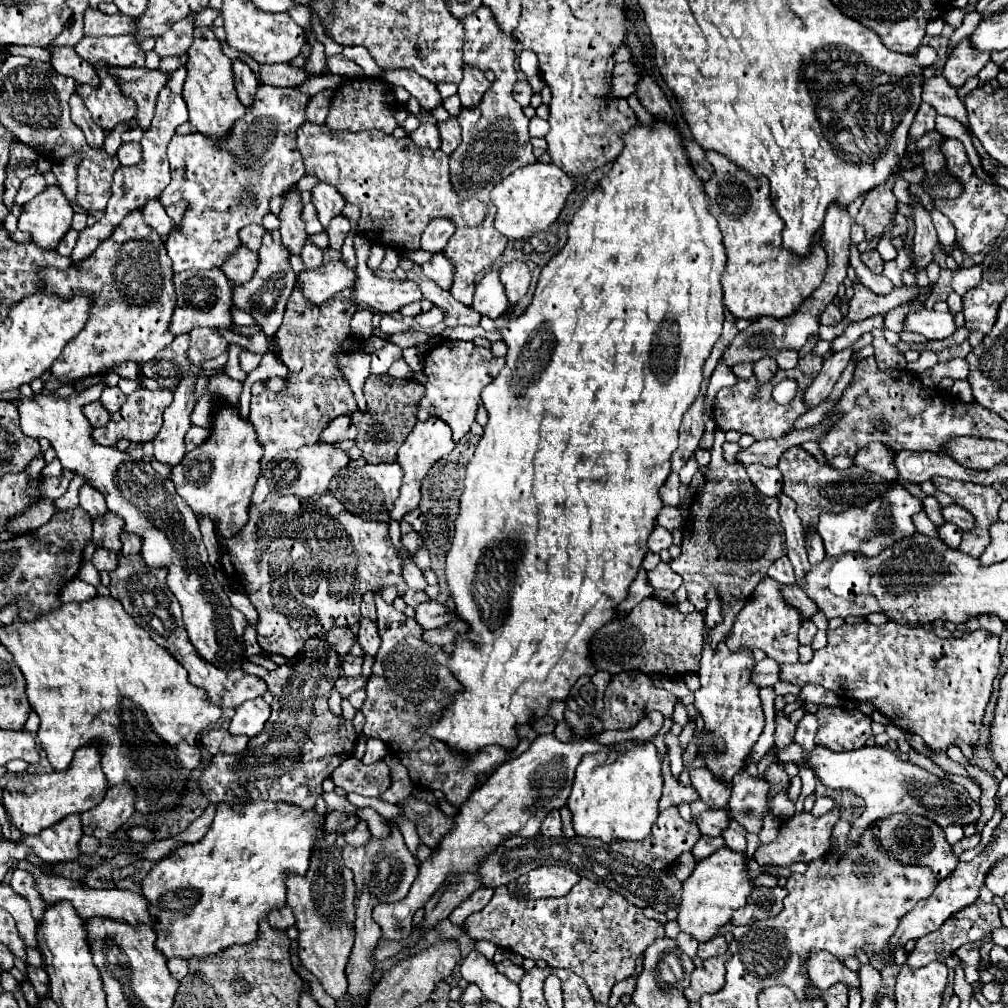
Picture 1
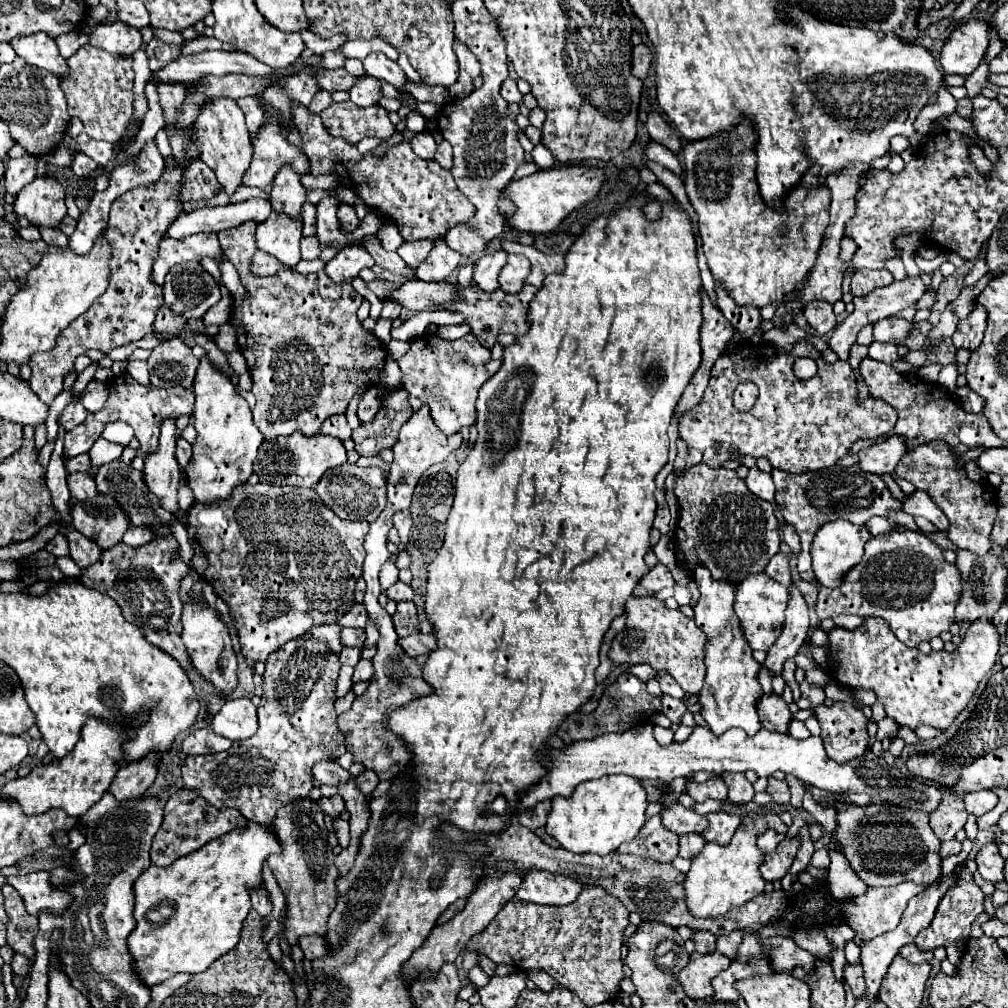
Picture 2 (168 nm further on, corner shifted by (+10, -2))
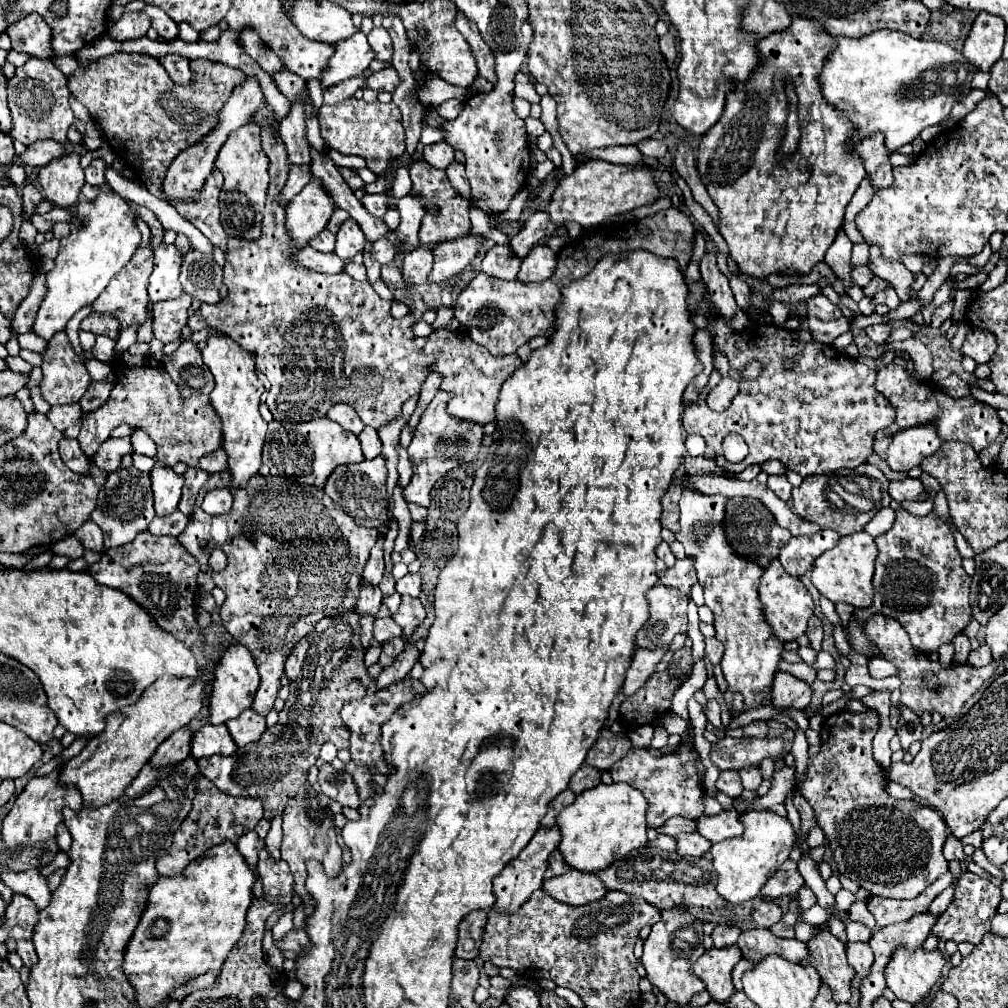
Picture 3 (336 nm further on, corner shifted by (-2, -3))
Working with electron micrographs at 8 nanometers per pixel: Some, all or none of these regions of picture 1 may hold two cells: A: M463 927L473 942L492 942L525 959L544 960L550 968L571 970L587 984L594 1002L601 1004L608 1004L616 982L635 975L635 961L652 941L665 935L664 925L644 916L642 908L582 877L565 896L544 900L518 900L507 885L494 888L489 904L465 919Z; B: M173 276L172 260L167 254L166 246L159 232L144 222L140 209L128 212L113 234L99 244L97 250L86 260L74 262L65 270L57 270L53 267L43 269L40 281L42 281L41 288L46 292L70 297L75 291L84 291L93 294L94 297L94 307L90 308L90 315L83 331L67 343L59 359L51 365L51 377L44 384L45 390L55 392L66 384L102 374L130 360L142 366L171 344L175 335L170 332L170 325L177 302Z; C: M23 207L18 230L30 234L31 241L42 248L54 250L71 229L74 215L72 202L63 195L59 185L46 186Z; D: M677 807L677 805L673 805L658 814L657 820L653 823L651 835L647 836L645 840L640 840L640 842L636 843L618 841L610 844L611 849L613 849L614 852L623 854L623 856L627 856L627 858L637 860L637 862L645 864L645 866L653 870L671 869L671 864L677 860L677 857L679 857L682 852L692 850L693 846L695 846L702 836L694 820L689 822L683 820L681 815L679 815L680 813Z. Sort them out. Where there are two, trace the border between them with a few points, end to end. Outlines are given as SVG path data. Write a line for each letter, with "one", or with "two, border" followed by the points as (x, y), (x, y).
A: one
B: one
C: one
D: one

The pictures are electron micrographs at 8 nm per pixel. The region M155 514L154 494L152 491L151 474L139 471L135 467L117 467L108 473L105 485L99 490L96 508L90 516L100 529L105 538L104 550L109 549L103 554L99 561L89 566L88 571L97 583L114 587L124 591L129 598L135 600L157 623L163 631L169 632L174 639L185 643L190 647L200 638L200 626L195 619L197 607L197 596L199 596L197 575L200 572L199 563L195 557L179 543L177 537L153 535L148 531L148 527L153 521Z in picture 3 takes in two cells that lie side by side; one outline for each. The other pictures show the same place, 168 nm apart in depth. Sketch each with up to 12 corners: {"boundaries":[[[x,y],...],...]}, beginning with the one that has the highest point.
{"boundaries":[[[108,473],[90,516],[106,549],[148,530],[155,514],[151,474]],[[141,531],[88,571],[191,648],[200,566]]]}

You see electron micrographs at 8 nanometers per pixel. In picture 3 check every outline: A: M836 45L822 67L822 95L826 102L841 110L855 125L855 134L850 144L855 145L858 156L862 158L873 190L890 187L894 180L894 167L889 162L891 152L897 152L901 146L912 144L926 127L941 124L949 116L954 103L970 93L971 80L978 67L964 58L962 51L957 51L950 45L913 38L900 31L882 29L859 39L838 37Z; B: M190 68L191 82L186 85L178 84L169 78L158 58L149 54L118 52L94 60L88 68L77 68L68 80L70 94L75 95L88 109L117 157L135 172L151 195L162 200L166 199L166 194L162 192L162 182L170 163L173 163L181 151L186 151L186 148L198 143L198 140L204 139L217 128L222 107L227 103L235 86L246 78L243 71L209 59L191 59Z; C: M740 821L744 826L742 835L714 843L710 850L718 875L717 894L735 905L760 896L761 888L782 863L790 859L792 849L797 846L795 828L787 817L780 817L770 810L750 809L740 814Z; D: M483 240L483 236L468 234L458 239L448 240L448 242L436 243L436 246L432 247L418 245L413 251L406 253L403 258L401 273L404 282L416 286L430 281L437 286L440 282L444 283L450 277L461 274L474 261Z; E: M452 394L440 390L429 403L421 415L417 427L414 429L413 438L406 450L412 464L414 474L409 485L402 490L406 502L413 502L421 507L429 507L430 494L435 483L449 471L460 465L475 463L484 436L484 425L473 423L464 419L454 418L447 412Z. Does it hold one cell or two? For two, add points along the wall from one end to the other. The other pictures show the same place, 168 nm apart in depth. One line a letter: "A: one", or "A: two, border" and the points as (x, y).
A: two, border (855, 145), (867, 134), (878, 130), (885, 136), (884, 145), (890, 152)
B: one
C: one
D: two, border (430, 247), (429, 250), (432, 253), (433, 260), (432, 267), (428, 273), (428, 280)
E: one

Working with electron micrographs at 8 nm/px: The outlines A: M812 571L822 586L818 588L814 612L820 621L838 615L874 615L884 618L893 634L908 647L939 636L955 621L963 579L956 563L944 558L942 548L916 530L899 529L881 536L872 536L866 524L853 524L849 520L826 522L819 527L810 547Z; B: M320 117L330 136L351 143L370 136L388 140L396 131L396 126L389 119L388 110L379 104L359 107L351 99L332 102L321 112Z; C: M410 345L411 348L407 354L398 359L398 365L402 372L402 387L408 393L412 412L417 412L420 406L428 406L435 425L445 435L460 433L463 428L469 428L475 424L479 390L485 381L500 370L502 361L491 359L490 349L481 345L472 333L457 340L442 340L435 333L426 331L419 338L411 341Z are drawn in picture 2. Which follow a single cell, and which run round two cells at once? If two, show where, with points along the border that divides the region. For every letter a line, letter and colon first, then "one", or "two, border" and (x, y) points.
A: two, border (873, 536), (863, 546), (863, 555), (860, 560), (840, 578), (835, 586), (822, 586)
B: one
C: one

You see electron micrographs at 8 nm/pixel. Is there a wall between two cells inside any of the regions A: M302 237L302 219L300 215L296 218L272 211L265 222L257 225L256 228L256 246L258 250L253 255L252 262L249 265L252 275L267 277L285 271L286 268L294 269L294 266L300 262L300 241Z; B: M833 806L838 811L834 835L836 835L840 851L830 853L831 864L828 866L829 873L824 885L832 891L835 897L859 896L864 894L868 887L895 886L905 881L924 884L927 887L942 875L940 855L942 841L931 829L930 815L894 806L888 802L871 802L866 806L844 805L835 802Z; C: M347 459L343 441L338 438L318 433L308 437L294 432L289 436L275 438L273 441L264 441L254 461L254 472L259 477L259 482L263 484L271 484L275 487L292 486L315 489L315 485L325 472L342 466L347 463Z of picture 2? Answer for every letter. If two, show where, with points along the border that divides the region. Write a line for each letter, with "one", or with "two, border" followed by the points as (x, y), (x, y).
A: two, border (258, 250), (261, 249), (269, 253), (287, 267)
B: two, border (839, 852), (846, 857), (856, 875), (867, 887)
C: one

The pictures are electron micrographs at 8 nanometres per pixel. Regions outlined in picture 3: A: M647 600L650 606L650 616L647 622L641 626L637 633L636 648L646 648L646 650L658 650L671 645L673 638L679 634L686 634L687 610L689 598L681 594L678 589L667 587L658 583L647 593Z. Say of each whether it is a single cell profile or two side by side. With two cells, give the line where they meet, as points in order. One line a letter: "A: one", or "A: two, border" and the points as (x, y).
A: one

